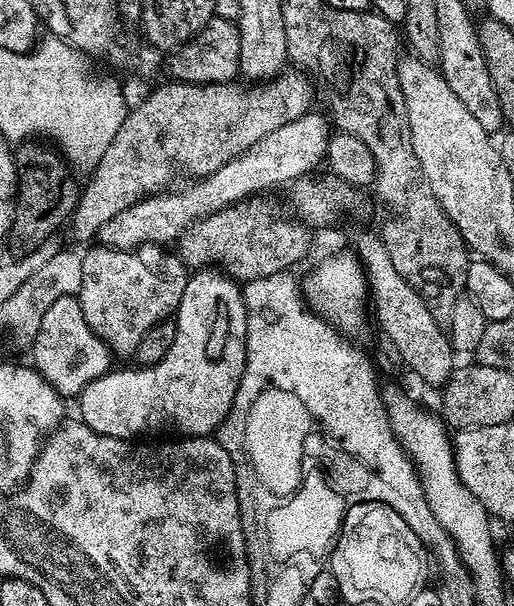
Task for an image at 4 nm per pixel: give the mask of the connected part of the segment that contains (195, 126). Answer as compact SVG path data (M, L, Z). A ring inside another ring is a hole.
M284 71L266 83L239 85L235 81L226 81L216 85L190 85L188 81L172 80L170 84L153 90L139 106L135 105L125 115L125 121L113 136L105 155L90 171L91 182L82 186L79 204L69 218L69 230L77 240L87 241L90 237L92 240L99 228L113 219L113 215L121 215L121 211L133 207L133 203L142 197L150 197L170 186L167 184L182 173L188 173L188 178L198 179L225 167L229 159L249 151L249 147L253 147L257 139L269 135L269 131L277 131L277 127L285 127L285 123L304 117L312 108L311 100L317 97L310 76L302 71Z

